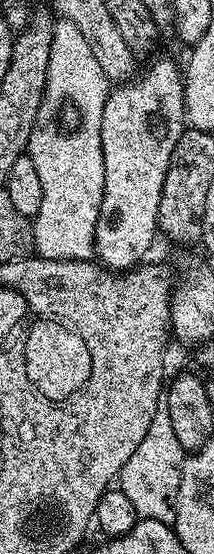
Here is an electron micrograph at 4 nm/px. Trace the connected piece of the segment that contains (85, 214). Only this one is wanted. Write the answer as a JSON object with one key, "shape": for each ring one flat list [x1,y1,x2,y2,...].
{"shape":[[62,17,54,24,54,44,48,61,48,77,46,78,46,93,44,107,47,112,58,111,62,102,67,99,78,110,78,128,71,139,50,139,54,131,43,126,40,134,36,133,30,138,28,154,32,165,36,165,36,174,40,177,40,189,43,197,40,209,32,216,34,229,34,251,44,259,90,259,95,254,94,230,100,213,102,200,102,186,104,185,104,169,102,168,102,146,100,145,100,121,102,110,106,104,108,94,108,80,102,72,102,67,96,61,88,41,72,25,70,20]]}

